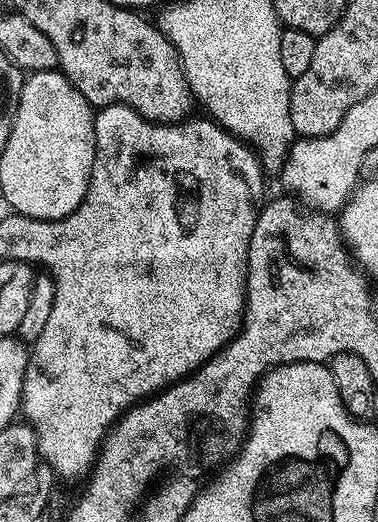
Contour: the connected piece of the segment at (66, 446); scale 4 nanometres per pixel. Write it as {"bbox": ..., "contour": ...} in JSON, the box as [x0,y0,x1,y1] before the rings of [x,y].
{"bbox":[21,105,264,477],"contour":[[[103,105],[95,112],[94,115],[94,162],[92,163],[92,171],[90,172],[90,186],[84,195],[84,199],[80,203],[80,207],[76,211],[72,211],[72,215],[68,215],[59,221],[42,221],[39,225],[26,225],[26,262],[36,263],[40,261],[41,266],[47,267],[52,274],[56,283],[56,303],[52,307],[52,315],[48,318],[48,324],[44,326],[44,331],[32,343],[32,348],[28,353],[26,363],[26,378],[22,384],[22,404],[21,412],[34,428],[34,433],[38,436],[38,451],[43,462],[47,461],[49,468],[55,474],[70,477],[73,473],[85,474],[87,470],[93,466],[94,458],[98,456],[99,448],[102,444],[102,438],[106,436],[111,425],[130,408],[131,405],[138,404],[143,399],[149,399],[155,393],[166,388],[167,385],[173,385],[175,381],[181,381],[183,377],[193,374],[195,369],[199,369],[202,364],[210,357],[214,356],[220,350],[226,348],[226,344],[231,341],[239,329],[244,325],[244,310],[246,308],[246,268],[248,267],[248,247],[252,239],[252,231],[256,227],[256,219],[258,211],[263,204],[262,197],[262,177],[264,178],[264,170],[259,154],[246,141],[239,139],[228,130],[222,128],[217,121],[213,119],[205,119],[206,121],[190,121],[191,119],[183,119],[177,123],[159,123],[157,121],[149,121],[147,117],[142,117],[130,105]]]}

